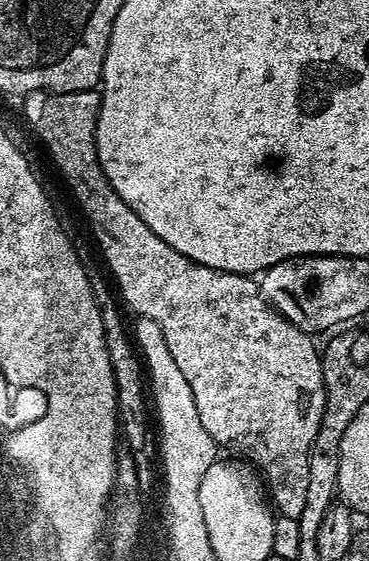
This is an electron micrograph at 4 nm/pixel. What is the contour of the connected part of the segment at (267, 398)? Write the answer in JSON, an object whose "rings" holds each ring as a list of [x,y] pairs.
{"rings":[[[38,89],[22,98],[23,113],[31,124],[30,132],[35,137],[39,136],[40,143],[47,148],[48,155],[71,184],[88,223],[92,225],[91,233],[103,248],[107,269],[115,276],[122,304],[127,304],[136,318],[153,319],[153,323],[161,327],[161,333],[169,343],[169,351],[193,391],[201,427],[209,431],[216,446],[228,445],[236,449],[239,452],[236,454],[242,455],[261,471],[262,480],[269,490],[270,504],[277,510],[278,516],[298,519],[305,508],[311,448],[321,427],[327,398],[320,350],[317,345],[315,349],[311,342],[314,340],[308,334],[268,306],[260,286],[256,282],[254,285],[250,276],[210,269],[181,255],[181,251],[169,247],[165,239],[153,235],[153,231],[145,227],[141,215],[137,215],[137,211],[133,211],[133,207],[129,207],[129,203],[113,191],[105,179],[105,171],[101,171],[95,146],[99,98],[100,94],[95,89],[80,93],[49,93]]]}

